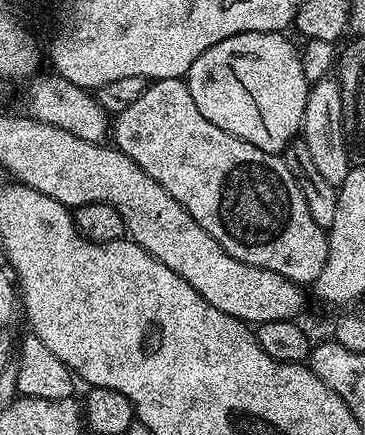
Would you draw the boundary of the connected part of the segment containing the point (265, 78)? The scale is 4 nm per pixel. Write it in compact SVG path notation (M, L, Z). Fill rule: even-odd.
M246 32L206 48L190 64L186 81L198 112L210 124L238 136L262 152L283 155L301 133L309 80L304 75L300 50L283 33Z

